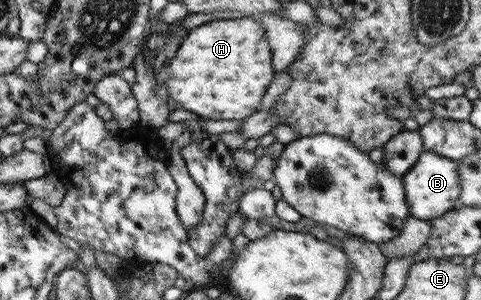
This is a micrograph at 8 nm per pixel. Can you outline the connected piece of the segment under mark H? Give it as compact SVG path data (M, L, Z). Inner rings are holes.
M249 16L235 19L213 20L187 30L179 43L179 49L171 63L165 68L167 79L163 86L173 101L177 101L185 111L197 113L203 119L244 120L259 109L263 91L271 83L276 72L272 69L271 49L267 47L266 31L259 21Z

